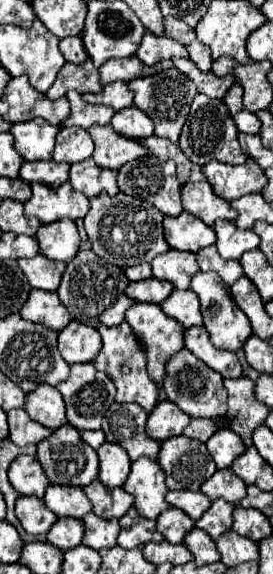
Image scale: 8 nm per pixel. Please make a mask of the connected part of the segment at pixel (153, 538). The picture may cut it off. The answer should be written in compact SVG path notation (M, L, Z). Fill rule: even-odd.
M130 508L130 510L120 518L118 546L130 550L130 548L136 548L136 546L140 546L140 544L160 542L160 540L164 540L164 536L160 536L160 532L156 530L156 522L142 518L142 516L136 512L136 508Z

